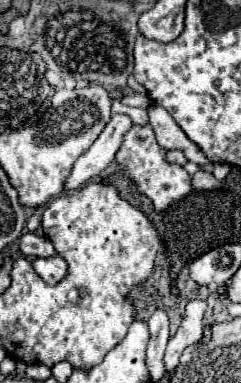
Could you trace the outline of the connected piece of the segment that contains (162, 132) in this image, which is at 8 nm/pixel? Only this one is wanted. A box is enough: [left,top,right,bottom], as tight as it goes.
[147,104,211,166]

